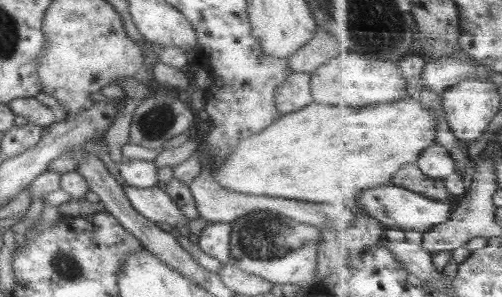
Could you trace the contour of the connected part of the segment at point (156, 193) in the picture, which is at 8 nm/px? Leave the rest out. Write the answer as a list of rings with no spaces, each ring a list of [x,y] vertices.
[[[127,184],[123,187],[128,202],[146,219],[156,223],[169,223],[174,229],[177,225],[187,226],[187,220],[190,219],[183,215],[166,191],[158,187],[136,188]]]

